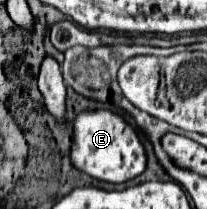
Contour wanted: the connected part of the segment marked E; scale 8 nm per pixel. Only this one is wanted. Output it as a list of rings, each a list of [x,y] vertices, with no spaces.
[[[110,110],[82,112],[74,120],[74,146],[72,146],[72,164],[90,174],[92,178],[104,182],[126,182],[140,176],[146,168],[144,146],[138,140],[136,130],[120,116]]]

